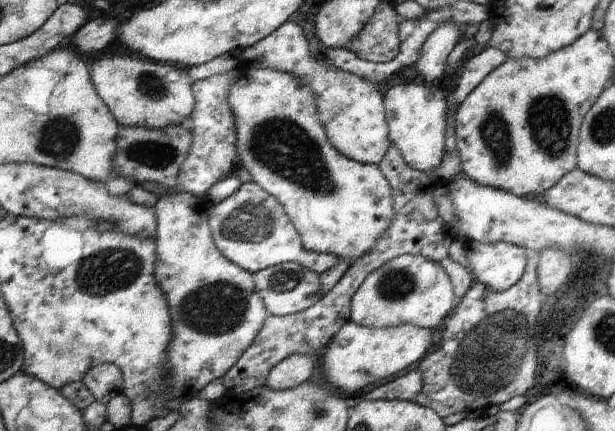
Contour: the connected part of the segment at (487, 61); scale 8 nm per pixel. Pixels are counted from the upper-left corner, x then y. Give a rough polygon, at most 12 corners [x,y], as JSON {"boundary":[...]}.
{"boundary":[[488,47],[464,63],[451,93],[456,112],[468,94],[508,58]]}

